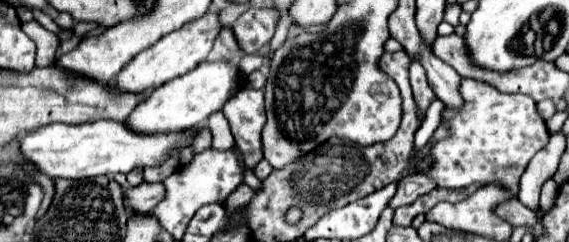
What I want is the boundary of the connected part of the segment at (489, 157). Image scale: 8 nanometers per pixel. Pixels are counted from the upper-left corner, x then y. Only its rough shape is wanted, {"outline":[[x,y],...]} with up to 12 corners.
{"outline":[[461,81],[425,175],[445,189],[519,177],[549,141],[527,95]]}

